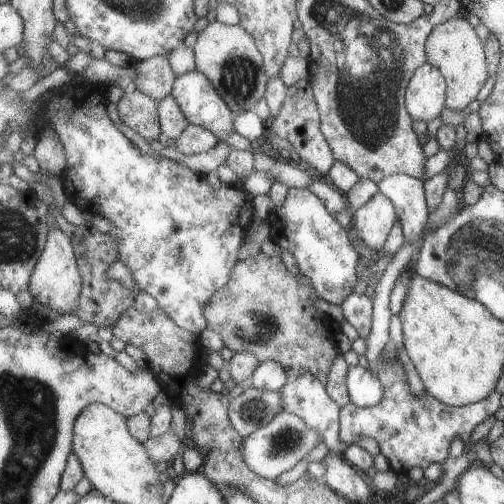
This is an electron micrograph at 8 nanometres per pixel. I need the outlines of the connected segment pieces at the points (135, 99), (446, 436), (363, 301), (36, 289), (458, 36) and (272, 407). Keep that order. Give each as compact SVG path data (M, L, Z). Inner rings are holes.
M132 88L126 89L117 107L125 125L145 140L158 140L162 133L159 104L153 97Z
M381 352L378 358L378 378L384 387L384 398L372 408L360 408L354 403L341 407L342 430L340 433L340 441L346 446L351 446L352 442L360 436L372 437L377 440L381 454L389 461L389 466L395 475L407 474L413 468L420 468L423 471L429 468L433 463L443 463L450 457L450 449L452 443L459 437L464 444L469 442L471 434L475 432L475 428L485 420L493 418L495 412L501 407L501 394L493 392L484 400L477 403L470 403L461 407L453 407L437 398L434 398L429 392L424 395L416 395L411 392L411 384L409 384L409 376L405 366L398 360L397 353Z
M352 293L342 305L344 317L363 339L369 338L374 328L374 302L366 296Z
M55 225L55 230L48 235L48 242L35 268L30 290L34 300L46 304L48 308L54 308L63 314L73 314L82 294L82 273L77 265L72 235L65 234L61 228Z
M457 17L435 28L427 42L428 60L437 66L446 77L448 83L446 108L450 111L463 110L476 100L481 88L489 79L489 66L487 66L487 54L484 42L481 42L475 28L464 20Z
M251 385L237 398L231 399L228 414L237 433L245 438L270 424L282 411L281 392L262 392Z

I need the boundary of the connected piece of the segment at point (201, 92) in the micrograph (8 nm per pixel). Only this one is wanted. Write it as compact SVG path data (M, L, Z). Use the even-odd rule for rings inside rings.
M198 69L180 75L174 83L172 96L190 124L214 133L221 141L235 130L234 114L222 100L211 80Z

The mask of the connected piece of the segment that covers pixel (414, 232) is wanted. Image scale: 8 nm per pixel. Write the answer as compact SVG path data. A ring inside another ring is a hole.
M405 174L394 175L377 183L379 184L379 192L388 197L396 207L396 212L400 222L403 224L405 235L411 242L418 239L420 233L425 229L430 216L427 194L425 194L425 184L423 183L423 180Z

